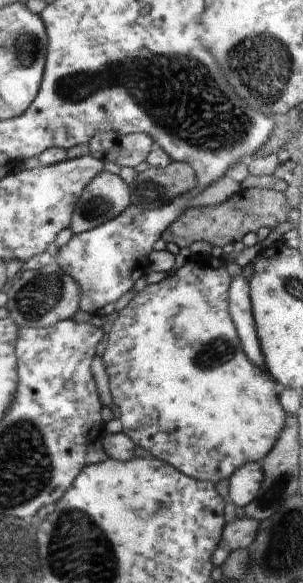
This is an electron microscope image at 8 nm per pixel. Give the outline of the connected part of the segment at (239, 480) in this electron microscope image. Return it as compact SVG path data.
M248 462L230 477L229 495L234 505L245 507L257 497L264 481L264 468L258 462Z

